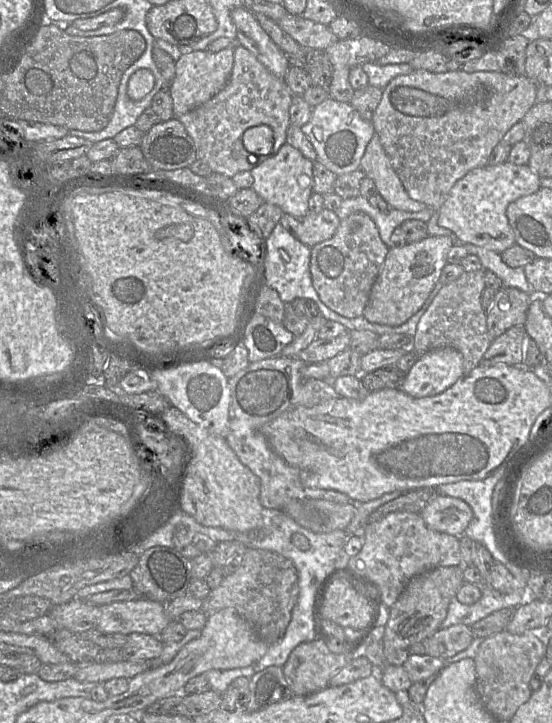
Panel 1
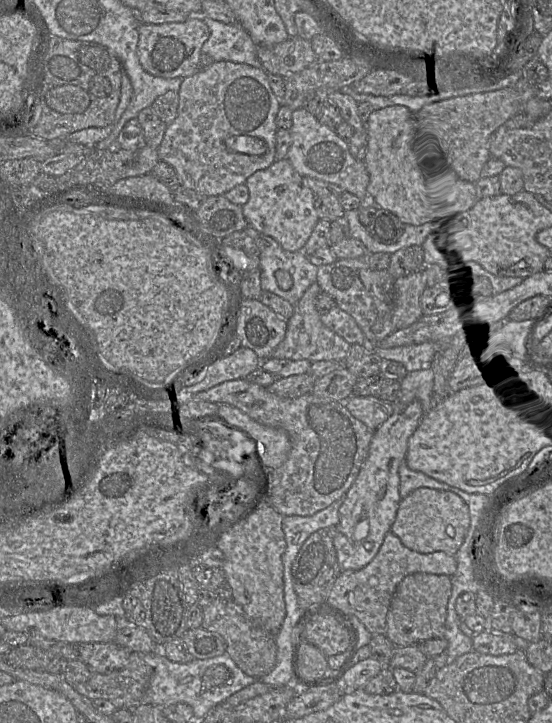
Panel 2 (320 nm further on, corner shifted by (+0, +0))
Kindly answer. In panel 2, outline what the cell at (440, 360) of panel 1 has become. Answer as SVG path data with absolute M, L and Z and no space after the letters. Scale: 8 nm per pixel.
M417 399L409 403L395 402L394 413L374 431L368 456L339 509L333 544L342 571L359 570L366 566L391 530L402 499L399 494L399 466L405 461L408 440L423 416L422 405Z

